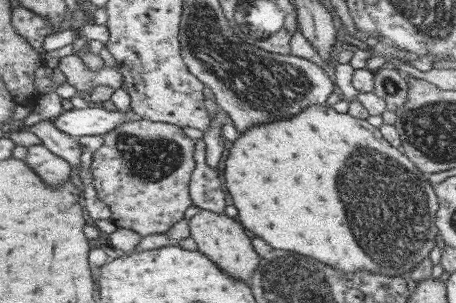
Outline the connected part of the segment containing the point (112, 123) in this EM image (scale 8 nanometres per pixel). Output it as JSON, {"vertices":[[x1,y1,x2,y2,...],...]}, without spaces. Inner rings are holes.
{"vertices":[[88,106,84,109,67,110,56,117,54,124,58,129,70,133,73,137,101,136,116,130,120,125,138,120,133,110,106,110,102,106]]}

